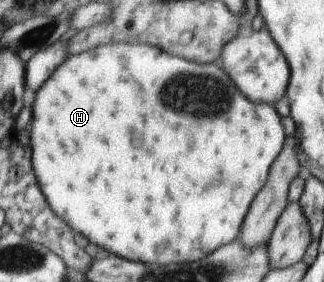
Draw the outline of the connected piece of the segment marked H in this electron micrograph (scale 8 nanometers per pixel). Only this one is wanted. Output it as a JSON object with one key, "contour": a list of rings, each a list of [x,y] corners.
{"contour":[[[129,42],[101,45],[100,48],[69,55],[36,91],[29,127],[33,171],[51,209],[75,233],[79,231],[85,235],[89,242],[122,258],[148,265],[157,263],[158,266],[200,260],[239,237],[250,205],[265,185],[271,164],[279,155],[286,138],[275,107],[247,99],[222,67],[213,63],[190,62],[149,44]]]}

